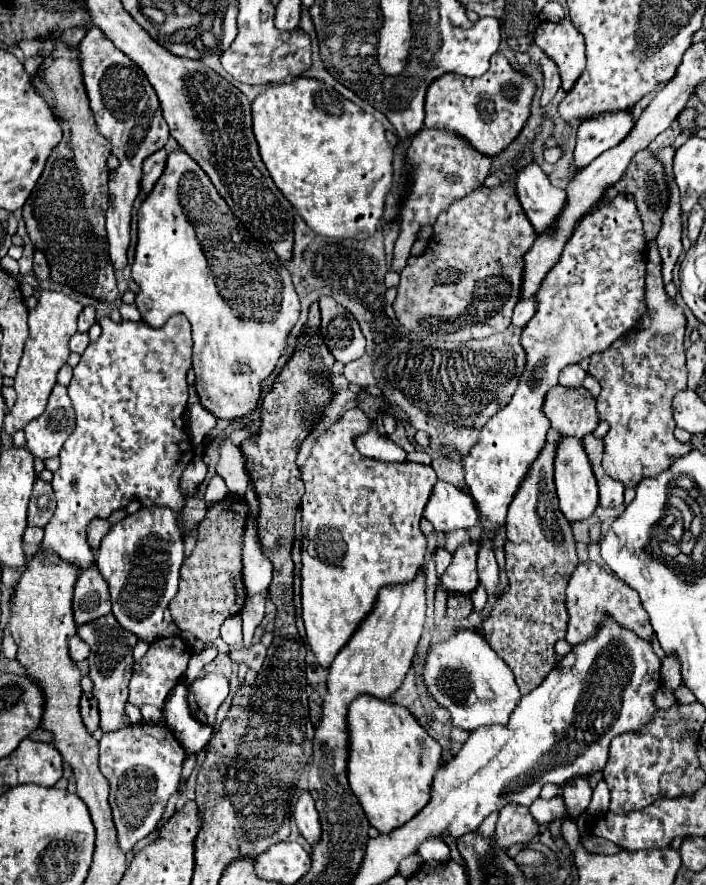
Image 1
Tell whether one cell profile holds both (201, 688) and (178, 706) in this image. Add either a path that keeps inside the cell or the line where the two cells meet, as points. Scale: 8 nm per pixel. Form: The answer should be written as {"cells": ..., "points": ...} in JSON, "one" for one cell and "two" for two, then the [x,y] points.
{"cells":"two","points":[[188,687],[187,700],[189,710],[192,712],[192,715],[196,719],[199,719],[201,722],[204,722],[205,724],[212,726]]}

